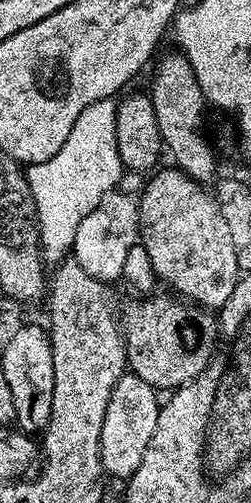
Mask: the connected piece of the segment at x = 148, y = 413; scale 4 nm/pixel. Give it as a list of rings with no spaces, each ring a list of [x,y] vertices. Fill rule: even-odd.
[[[125,372],[118,380],[106,408],[106,420],[102,420],[100,459],[105,475],[112,477],[113,474],[116,478],[127,480],[138,468],[138,464],[142,464],[142,456],[146,456],[150,436],[154,436],[160,415],[161,403],[156,402],[156,397],[158,394],[154,387],[146,384],[146,380],[142,380],[137,374]]]

